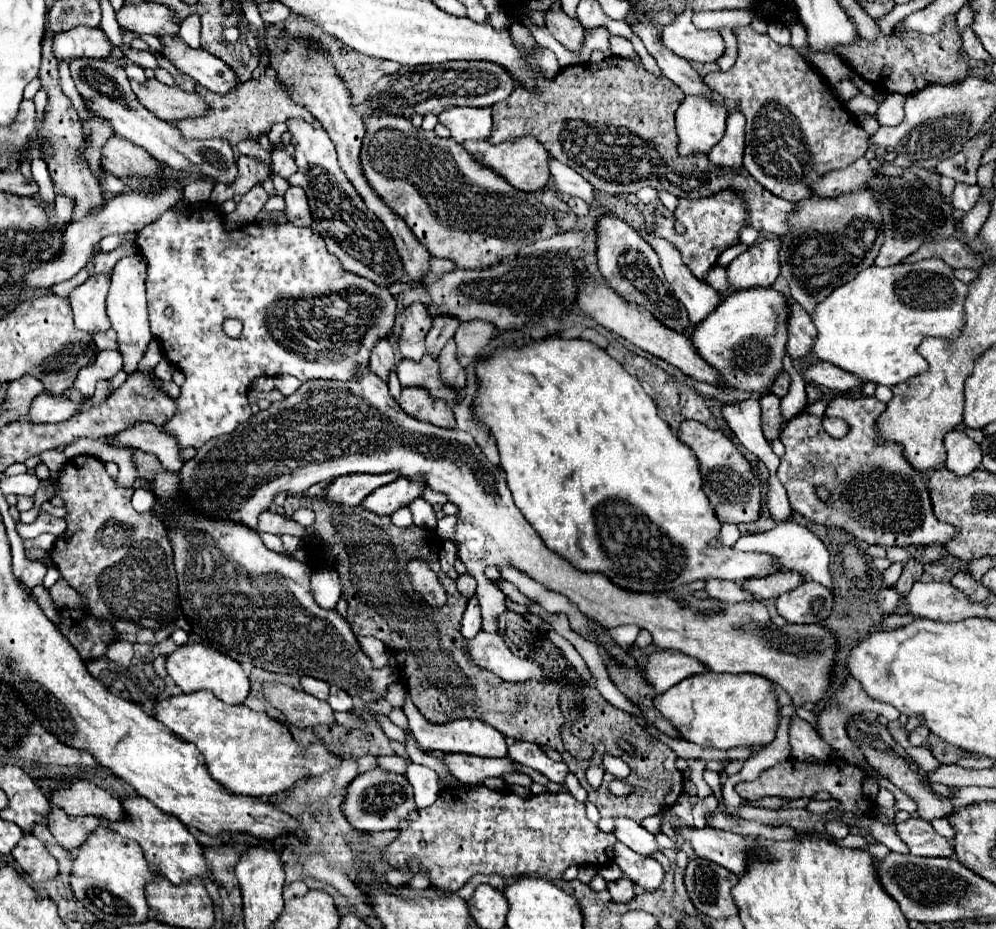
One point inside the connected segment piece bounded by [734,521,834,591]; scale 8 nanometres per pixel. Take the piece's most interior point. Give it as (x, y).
(795, 548)

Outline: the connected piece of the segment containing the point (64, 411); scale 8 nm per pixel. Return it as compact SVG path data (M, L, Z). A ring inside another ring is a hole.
M42 393L32 401L28 419L32 423L58 423L70 419L74 413L78 413L80 405L72 403L66 395L54 395L54 393Z

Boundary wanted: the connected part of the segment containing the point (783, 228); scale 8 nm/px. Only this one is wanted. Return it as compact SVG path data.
M614 57L614 63L618 65L606 65L598 69L586 69L586 65L572 65L564 67L554 79L542 79L538 77L538 87L544 89L540 93L532 93L518 87L514 93L492 105L494 109L494 129L490 143L502 143L516 137L536 137L554 159L562 161L564 165L570 165L576 173L580 173L596 191L608 193L608 195L626 195L626 193L638 193L642 187L650 185L654 189L668 189L676 197L686 199L700 199L710 197L722 189L734 187L742 191L742 197L748 201L748 225L758 231L768 231L774 235L788 233L788 215L798 209L796 203L784 201L770 191L766 191L762 185L746 173L746 169L724 169L710 163L708 155L704 153L692 153L682 157L678 151L674 151L678 136L675 126L676 107L684 99L684 93L678 85L674 85L666 77L658 77L644 69L640 61Z

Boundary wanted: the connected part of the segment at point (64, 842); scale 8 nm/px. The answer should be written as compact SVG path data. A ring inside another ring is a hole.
M54 807L52 815L50 815L50 833L54 835L54 839L68 851L78 849L86 843L86 837L96 831L100 825L98 817L76 817L72 819L66 811Z

